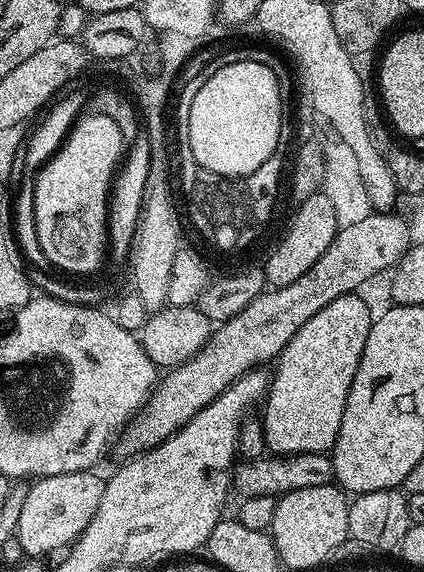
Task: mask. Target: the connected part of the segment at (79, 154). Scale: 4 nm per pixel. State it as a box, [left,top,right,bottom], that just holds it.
[34,112,123,277]

